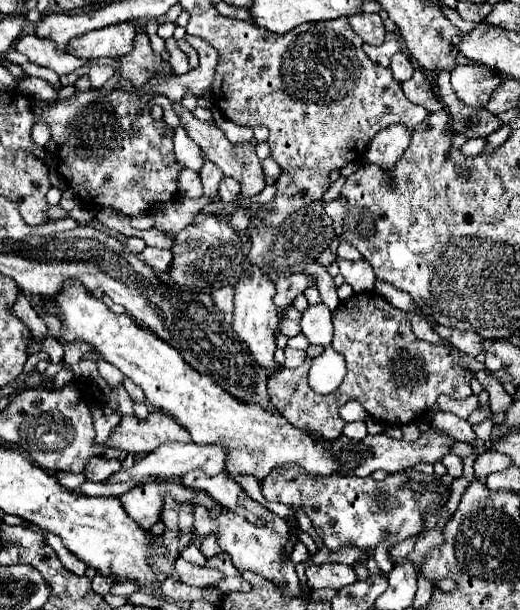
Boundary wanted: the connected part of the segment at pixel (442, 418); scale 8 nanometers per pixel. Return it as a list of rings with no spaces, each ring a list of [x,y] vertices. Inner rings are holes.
[[[451,412],[435,414],[433,416],[433,426],[437,426],[441,432],[451,434],[453,438],[457,436],[457,440],[461,440],[461,442],[473,442],[475,440],[473,426],[467,420],[459,418],[459,416],[451,414]]]

